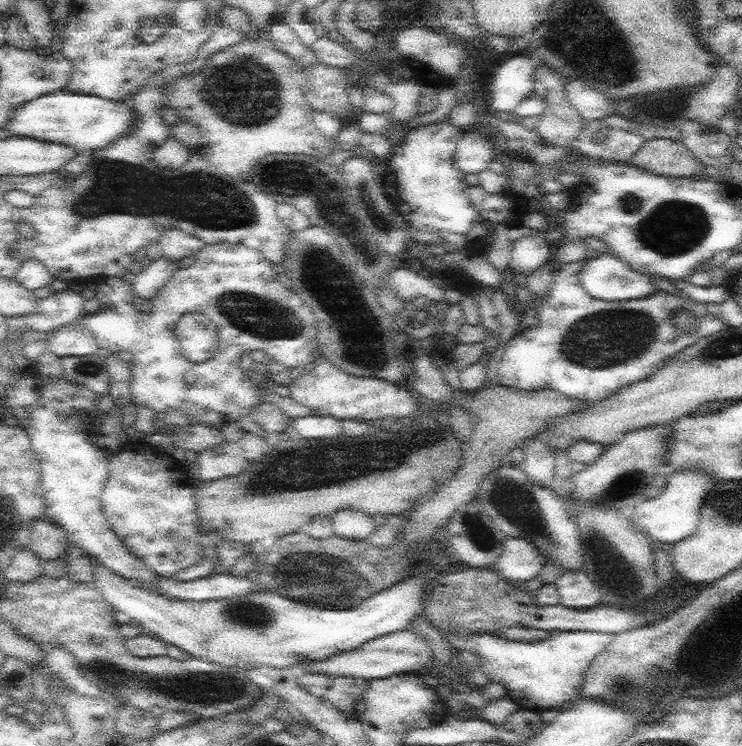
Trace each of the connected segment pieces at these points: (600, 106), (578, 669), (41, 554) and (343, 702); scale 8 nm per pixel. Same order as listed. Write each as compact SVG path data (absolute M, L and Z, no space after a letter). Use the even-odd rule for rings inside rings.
M568 78L563 80L566 84L564 89L566 89L568 102L582 115L585 122L615 114L612 99L602 92L595 90L582 80L568 80Z
M573 631L556 632L539 642L512 642L508 638L500 638L492 633L474 634L462 637L463 648L468 648L478 654L481 659L480 669L492 681L498 682L506 688L511 699L520 709L542 711L544 709L561 710L565 702L579 698L584 675L593 660L608 648L613 636L604 632Z
M47 518L34 521L30 529L31 549L40 558L41 563L65 557L69 541L65 531Z
M344 676L333 679L331 689L327 692L327 699L349 717L359 720L355 714L356 702L366 692L368 680L360 677Z

